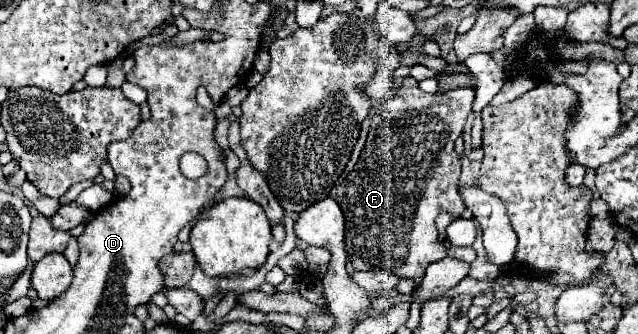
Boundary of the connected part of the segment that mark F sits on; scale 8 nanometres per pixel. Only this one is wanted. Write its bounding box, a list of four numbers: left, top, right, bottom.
[337,77,475,285]

